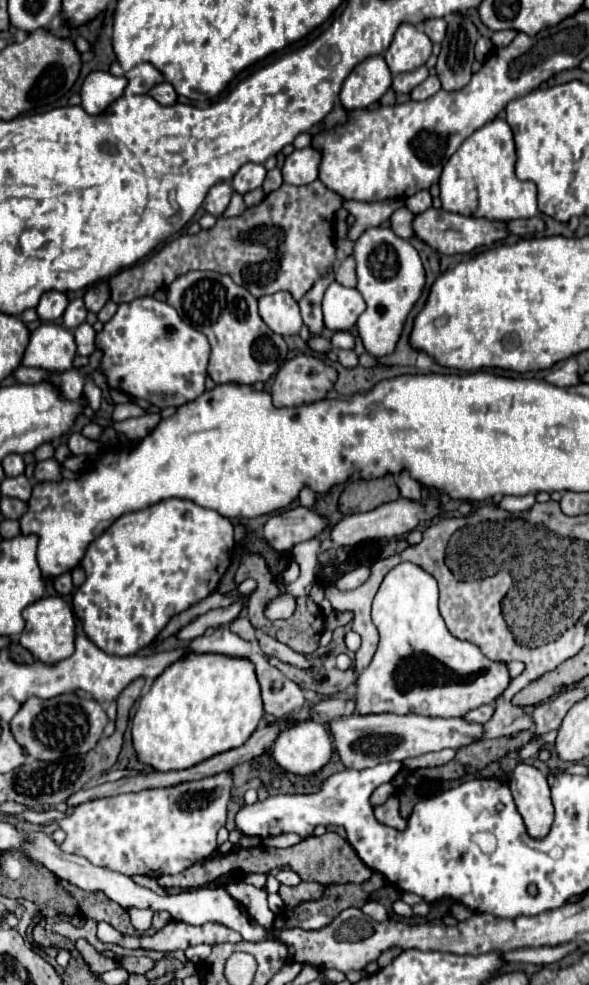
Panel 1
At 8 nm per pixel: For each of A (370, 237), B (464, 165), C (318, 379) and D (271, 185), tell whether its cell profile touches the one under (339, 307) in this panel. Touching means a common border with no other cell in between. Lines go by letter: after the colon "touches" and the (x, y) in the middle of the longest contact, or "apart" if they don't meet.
A: touches (365, 305)
B: apart
C: apart
D: apart

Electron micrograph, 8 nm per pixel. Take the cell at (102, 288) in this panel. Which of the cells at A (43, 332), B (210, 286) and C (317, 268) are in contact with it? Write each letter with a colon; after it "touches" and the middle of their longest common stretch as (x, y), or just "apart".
A: apart
B: apart
C: touches (109, 288)

